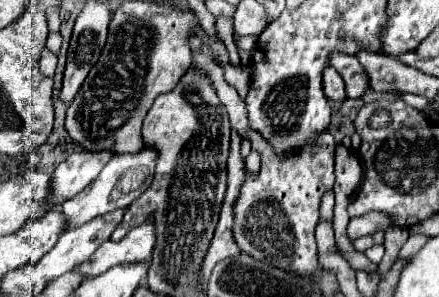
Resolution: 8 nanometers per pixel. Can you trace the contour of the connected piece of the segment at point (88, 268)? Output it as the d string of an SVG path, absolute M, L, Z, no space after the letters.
M149 216L149 220L135 226L123 240L103 242L89 260L77 266L77 270L85 276L97 276L121 262L149 260L155 248L155 238L155 220Z

